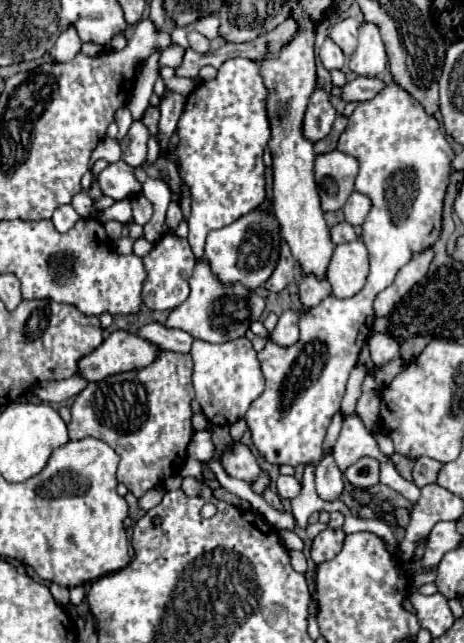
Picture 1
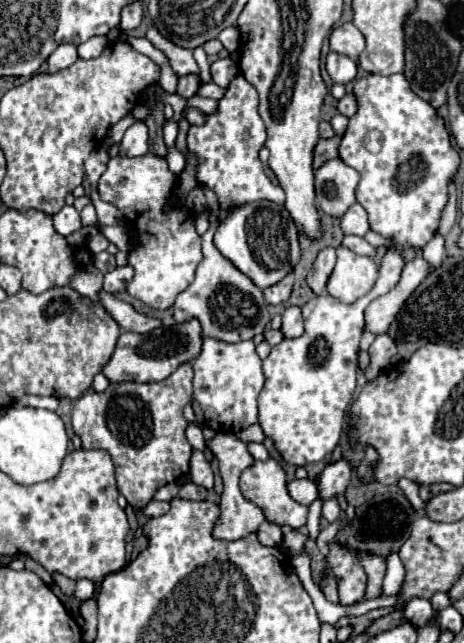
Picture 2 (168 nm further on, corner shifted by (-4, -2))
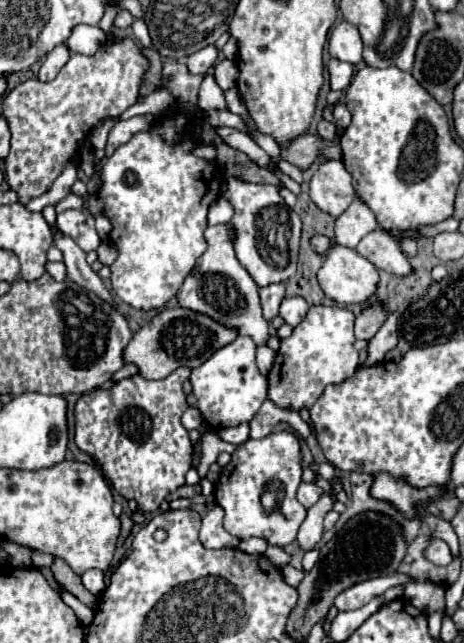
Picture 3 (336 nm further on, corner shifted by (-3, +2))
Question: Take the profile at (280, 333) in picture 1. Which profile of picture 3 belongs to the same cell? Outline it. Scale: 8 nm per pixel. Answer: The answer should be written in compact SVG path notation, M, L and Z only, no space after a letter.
M291 296L291 298L283 298L281 308L279 308L279 316L289 324L289 326L297 326L305 314L309 312L309 304L305 302L305 298L301 296Z

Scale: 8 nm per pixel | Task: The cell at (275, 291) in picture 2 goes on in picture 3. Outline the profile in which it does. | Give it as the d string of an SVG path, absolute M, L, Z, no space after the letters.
M271 284L259 290L261 298L261 308L263 308L263 318L271 322L279 314L279 304L285 298L285 286L283 284Z

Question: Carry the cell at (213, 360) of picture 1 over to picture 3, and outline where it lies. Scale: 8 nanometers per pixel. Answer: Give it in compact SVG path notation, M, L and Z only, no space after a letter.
M239 336L231 346L217 350L203 366L191 370L191 384L203 420L217 430L249 422L267 398L267 378L255 364L255 342L247 336Z

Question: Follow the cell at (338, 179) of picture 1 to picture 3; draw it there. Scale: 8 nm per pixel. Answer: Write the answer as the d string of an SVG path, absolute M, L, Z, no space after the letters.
M341 160L323 162L309 184L313 202L323 212L335 218L343 214L355 198L355 190L351 186L351 174L345 170Z

